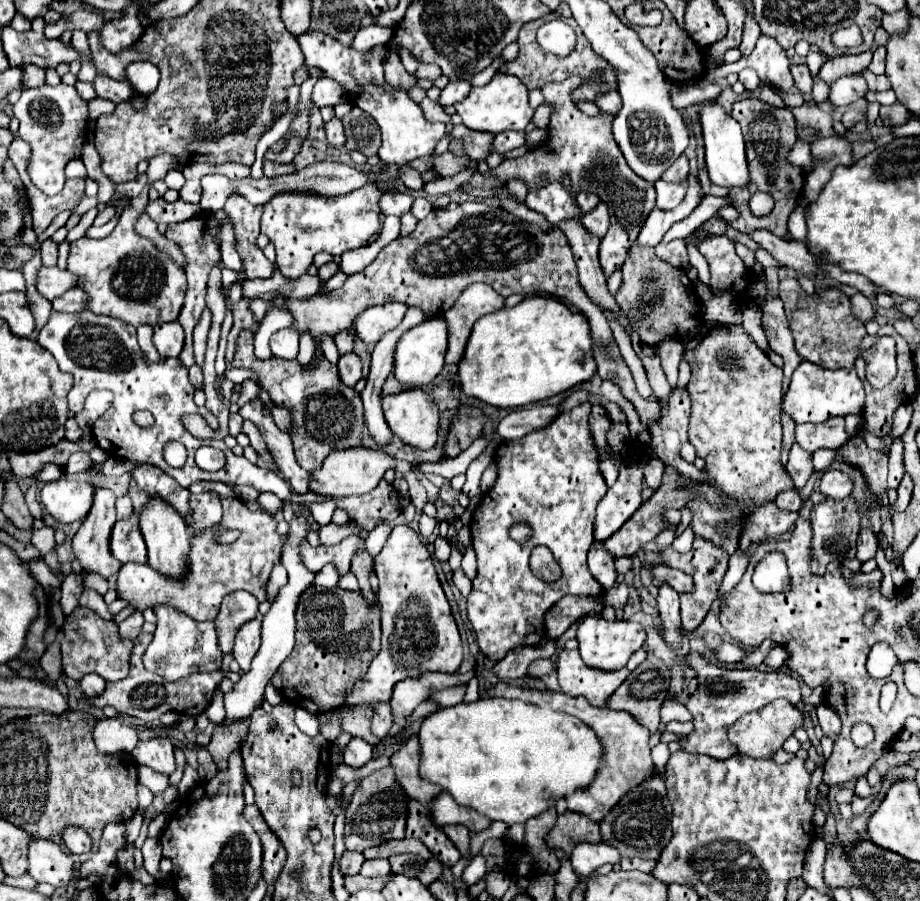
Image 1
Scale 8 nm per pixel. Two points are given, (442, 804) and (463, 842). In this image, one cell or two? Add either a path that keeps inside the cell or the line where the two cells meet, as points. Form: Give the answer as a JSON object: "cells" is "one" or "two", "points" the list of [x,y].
{"cells":"two","points":[[442,827],[444,827],[445,825],[462,824],[468,827],[468,830],[470,830],[470,832]]}

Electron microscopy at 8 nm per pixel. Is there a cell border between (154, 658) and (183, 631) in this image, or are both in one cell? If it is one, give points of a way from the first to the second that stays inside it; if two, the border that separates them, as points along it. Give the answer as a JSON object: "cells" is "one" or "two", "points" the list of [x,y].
{"cells":"one","points":[[171,649]]}

